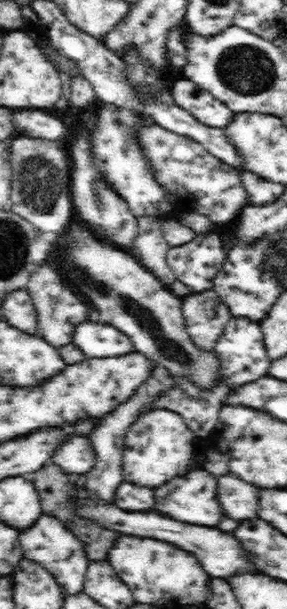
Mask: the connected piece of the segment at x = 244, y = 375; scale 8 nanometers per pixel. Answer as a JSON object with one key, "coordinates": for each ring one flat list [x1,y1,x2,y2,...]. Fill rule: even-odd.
{"coordinates":[[231,318,212,350,218,357,218,363,221,363,217,373,221,375,222,383,228,383,228,381,224,381,228,373,230,373,230,379,234,379,232,383,256,381,262,375,266,375,271,364,264,347,261,325,248,318]]}

